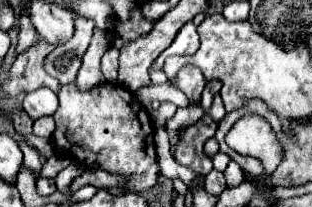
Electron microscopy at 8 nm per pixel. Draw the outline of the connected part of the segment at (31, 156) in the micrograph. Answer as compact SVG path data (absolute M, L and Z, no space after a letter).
M24 140L19 142L19 147L23 152L23 164L32 170L37 176L36 179L38 179L40 177L40 170L42 168L38 151Z

